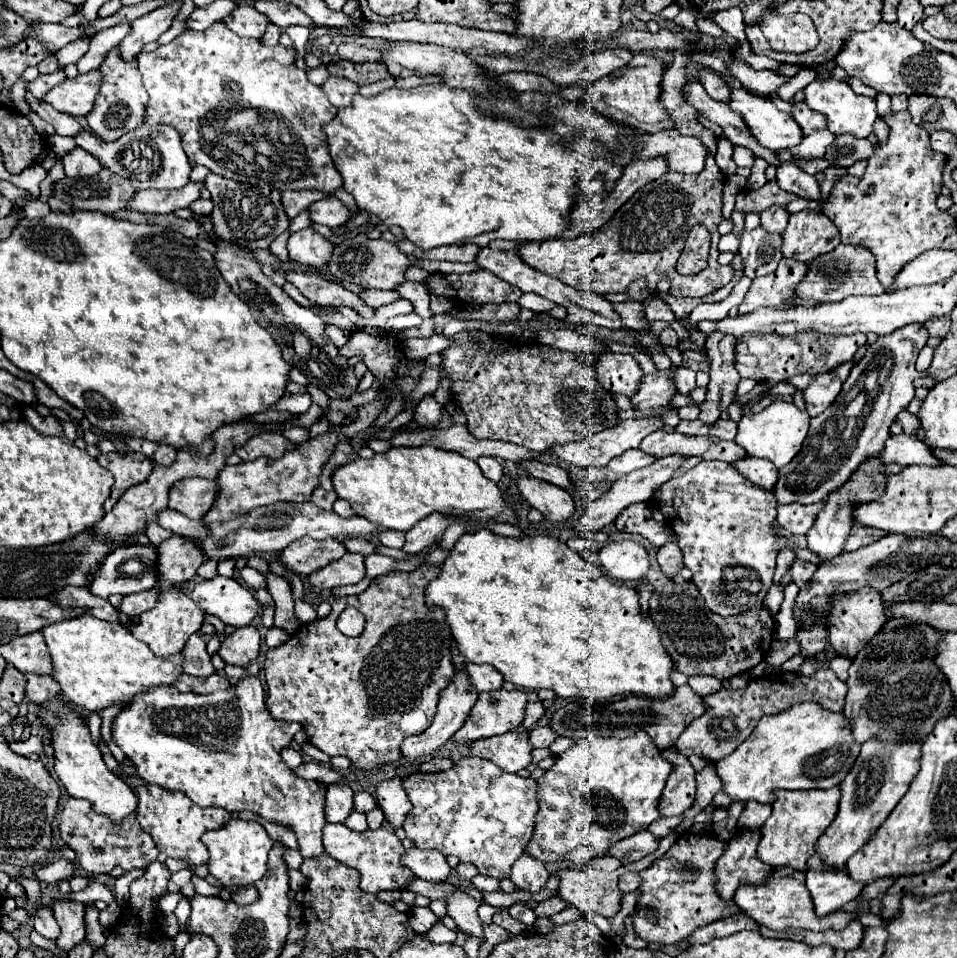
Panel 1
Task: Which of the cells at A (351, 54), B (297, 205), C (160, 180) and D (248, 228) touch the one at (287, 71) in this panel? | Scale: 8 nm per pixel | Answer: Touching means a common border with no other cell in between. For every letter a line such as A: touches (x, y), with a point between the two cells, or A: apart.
A: apart
B: touches (304, 190)
C: touches (177, 132)
D: touches (246, 182)

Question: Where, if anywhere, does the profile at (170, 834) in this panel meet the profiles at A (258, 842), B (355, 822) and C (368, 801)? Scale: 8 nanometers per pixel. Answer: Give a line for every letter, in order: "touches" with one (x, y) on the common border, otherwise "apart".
A: touches (205, 844)
B: apart
C: apart

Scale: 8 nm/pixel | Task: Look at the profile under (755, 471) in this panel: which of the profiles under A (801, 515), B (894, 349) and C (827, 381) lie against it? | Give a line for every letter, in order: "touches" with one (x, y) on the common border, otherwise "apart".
A: apart
B: touches (776, 480)
C: apart

